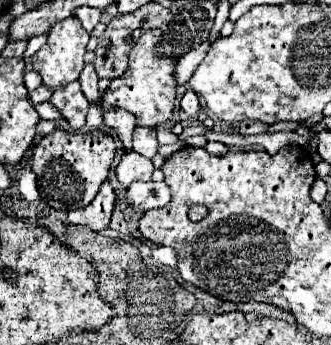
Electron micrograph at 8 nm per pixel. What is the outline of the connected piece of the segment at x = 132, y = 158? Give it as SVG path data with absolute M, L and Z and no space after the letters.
M134 150L124 152L120 158L120 164L116 166L116 176L124 186L130 186L134 180L148 182L152 178L152 172L154 172L152 160L144 158Z

